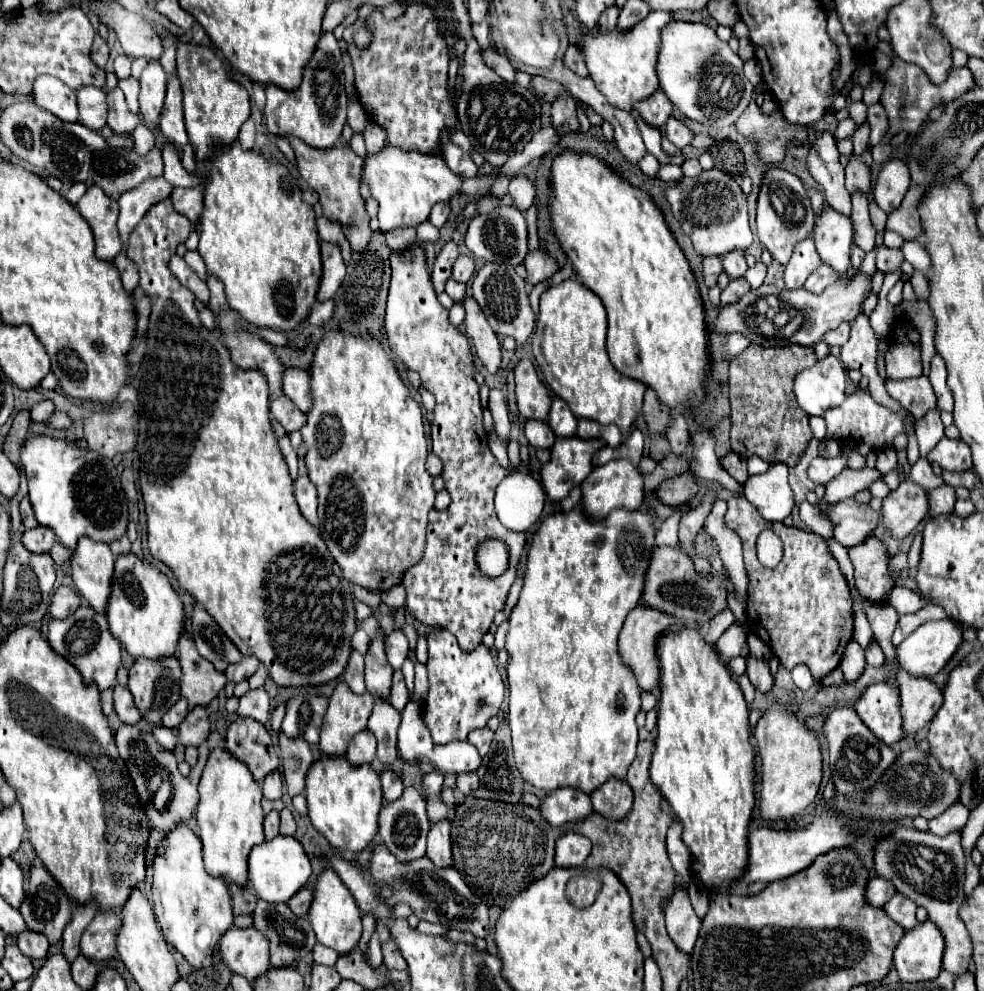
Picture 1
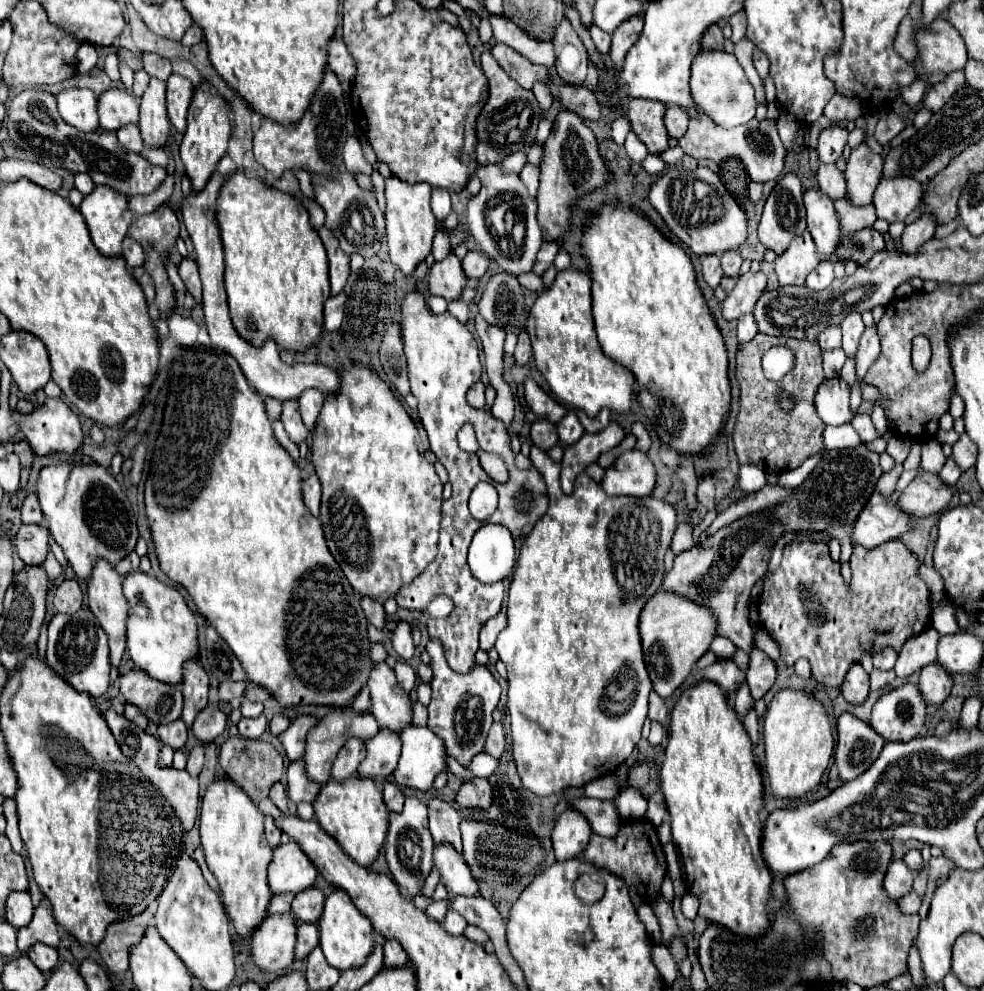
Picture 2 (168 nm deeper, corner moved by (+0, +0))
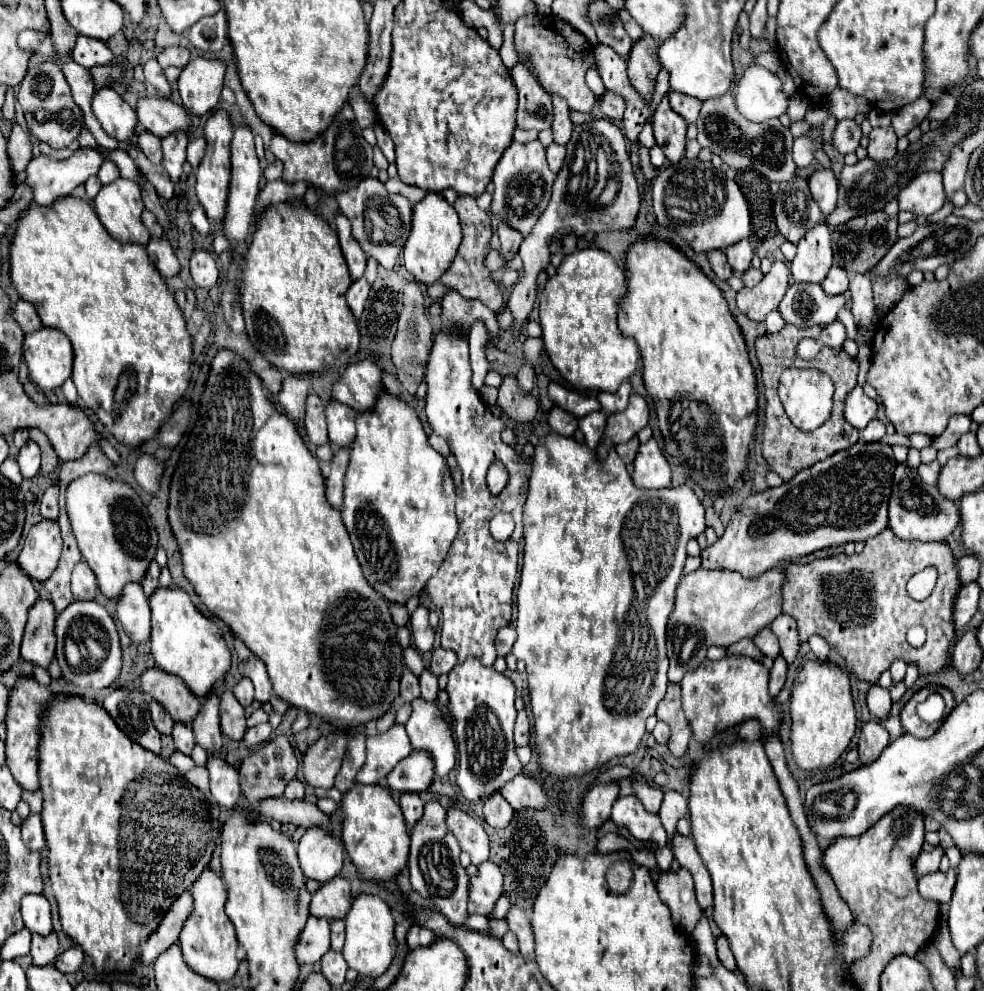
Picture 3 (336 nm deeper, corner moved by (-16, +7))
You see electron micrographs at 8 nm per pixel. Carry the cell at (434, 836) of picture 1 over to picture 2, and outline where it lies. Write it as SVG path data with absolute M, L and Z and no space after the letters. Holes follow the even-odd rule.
M448 845L434 847L434 867L440 869L440 875L448 891L448 899L458 895L466 895L466 897L478 895L478 883L472 877L468 865L460 857L460 853L452 853Z

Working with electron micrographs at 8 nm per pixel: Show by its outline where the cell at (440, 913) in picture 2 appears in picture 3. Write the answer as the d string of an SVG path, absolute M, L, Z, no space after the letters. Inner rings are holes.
M468 914L466 916L466 924L464 924L468 930L478 930L478 932L484 932L488 934L488 918L486 916L474 916L474 914Z

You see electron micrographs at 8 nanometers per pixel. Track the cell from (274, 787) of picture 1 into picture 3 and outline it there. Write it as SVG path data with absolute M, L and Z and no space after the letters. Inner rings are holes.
M292 780L288 786L286 786L286 792L284 792L284 798L288 800L294 800L294 798L304 798L304 784L300 780Z

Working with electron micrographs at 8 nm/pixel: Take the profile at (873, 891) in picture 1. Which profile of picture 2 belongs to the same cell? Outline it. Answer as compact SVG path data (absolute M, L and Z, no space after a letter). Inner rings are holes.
M896 859L888 867L884 887L892 899L900 899L904 893L912 889L912 881L914 873L908 869L908 865L904 865L904 859Z

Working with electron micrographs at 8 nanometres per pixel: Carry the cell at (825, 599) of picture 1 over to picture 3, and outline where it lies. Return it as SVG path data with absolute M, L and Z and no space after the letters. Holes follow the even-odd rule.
M886 528L878 536L866 540L866 548L862 554L854 554L854 556L834 554L820 560L812 560L808 564L784 564L782 610L784 614L792 616L798 622L800 642L808 642L810 636L822 636L830 644L830 648L836 650L846 660L848 670L858 680L878 682L880 674L890 668L894 658L902 658L904 662L918 664L920 674L940 672L944 668L948 644L956 632L952 622L952 604L958 588L960 582L954 568L954 556L944 542L918 542L918 540L902 542L892 534L890 528ZM926 566L938 568L938 582L932 596L928 596L928 600L918 602L910 598L906 590L906 582ZM912 626L926 628L926 644L920 648L910 646L906 640L906 634Z

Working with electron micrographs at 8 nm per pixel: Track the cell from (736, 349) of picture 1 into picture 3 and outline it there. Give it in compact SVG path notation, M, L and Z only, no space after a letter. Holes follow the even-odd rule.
M772 312L772 314L768 314L768 318L764 320L764 324L766 324L766 332L778 332L778 330L784 328L786 322L782 320L782 316L778 312Z

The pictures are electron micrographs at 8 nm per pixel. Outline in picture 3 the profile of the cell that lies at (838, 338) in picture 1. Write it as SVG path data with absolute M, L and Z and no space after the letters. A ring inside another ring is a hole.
M836 320L836 322L828 324L828 326L824 326L822 338L820 338L818 342L820 342L820 344L828 344L828 346L840 348L840 346L844 344L844 340L846 340L846 328L844 328L844 324L842 324L840 320Z

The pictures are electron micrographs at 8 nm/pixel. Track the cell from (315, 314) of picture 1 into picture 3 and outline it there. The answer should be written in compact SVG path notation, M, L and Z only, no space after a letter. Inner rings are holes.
M360 278L360 280L354 280L346 292L346 300L348 300L348 306L354 314L354 318L360 318L362 312L364 312L364 306L366 306L366 300L368 300L368 292L370 292L370 284L366 282L366 278Z

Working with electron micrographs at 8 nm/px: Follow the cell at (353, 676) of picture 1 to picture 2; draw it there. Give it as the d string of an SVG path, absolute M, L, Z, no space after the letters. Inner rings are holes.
M364 687L364 689L360 691L360 695L354 699L352 709L354 709L356 713L368 713L368 711L370 711L370 693L368 693L368 687Z

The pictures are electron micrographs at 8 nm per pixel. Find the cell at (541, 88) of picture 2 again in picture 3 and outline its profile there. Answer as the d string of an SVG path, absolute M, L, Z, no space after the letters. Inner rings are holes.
M554 94L552 96L554 102L554 122L552 122L552 132L554 132L554 142L556 144L566 144L570 134L572 134L572 122L570 122L570 108L568 104Z

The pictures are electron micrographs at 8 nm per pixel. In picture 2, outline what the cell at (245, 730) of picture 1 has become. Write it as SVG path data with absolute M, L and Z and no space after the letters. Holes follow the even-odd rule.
M230 737L222 749L220 749L220 767L224 769L226 777L234 781L250 799L254 805L258 805L264 797L268 797L268 791L274 783L282 779L284 773L284 761L282 755L274 749L272 743L266 741L252 741L244 737Z

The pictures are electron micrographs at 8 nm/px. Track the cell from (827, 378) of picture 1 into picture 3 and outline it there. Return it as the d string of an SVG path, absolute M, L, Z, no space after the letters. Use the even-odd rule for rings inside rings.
M856 384L856 386L848 392L848 398L844 400L844 416L846 416L846 420L848 420L854 428L858 428L858 430L866 428L866 424L876 418L876 408L878 408L876 400L872 400L872 398L862 390L860 384Z

